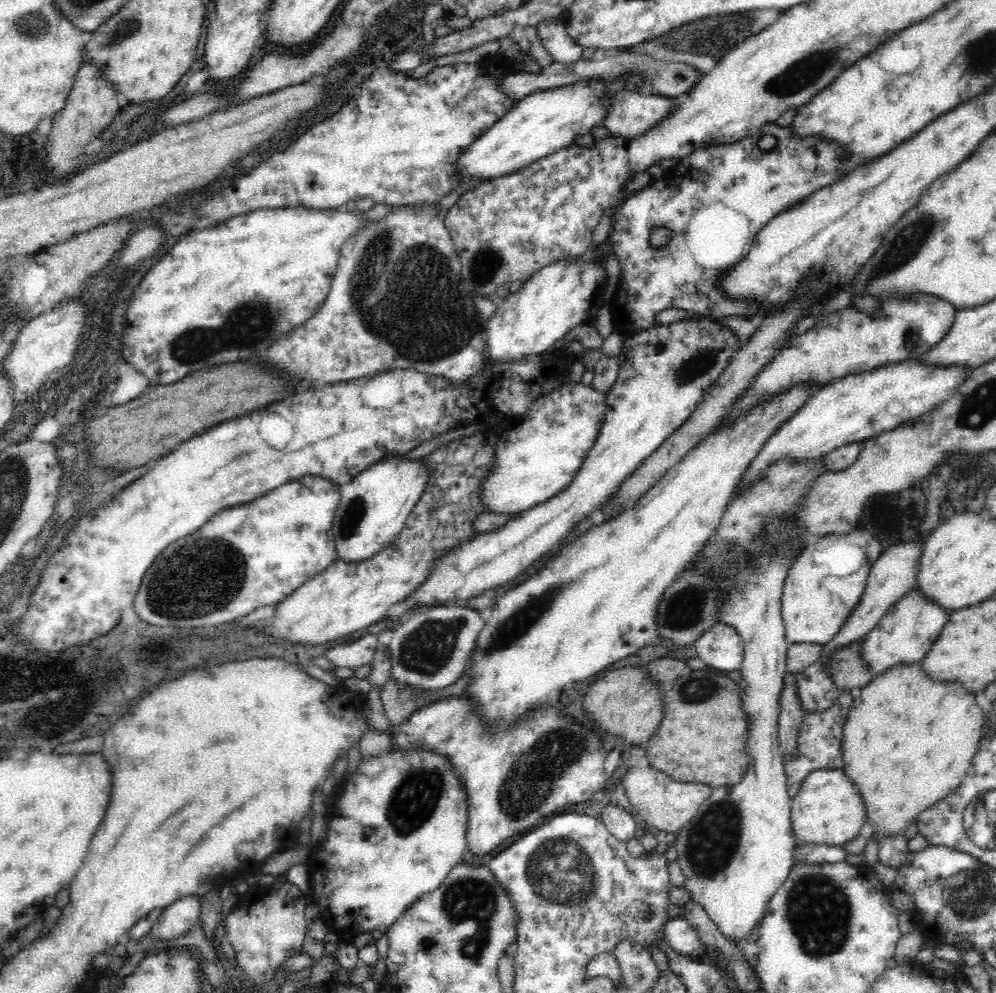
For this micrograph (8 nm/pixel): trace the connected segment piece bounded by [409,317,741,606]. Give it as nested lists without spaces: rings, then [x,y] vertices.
[[[710,317],[698,319],[683,318],[666,325],[653,324],[646,330],[635,331],[626,338],[619,353],[620,376],[614,386],[606,393],[607,410],[604,422],[596,442],[581,463],[580,470],[564,490],[548,499],[546,502],[533,506],[517,514],[510,522],[501,528],[488,533],[480,533],[450,548],[440,558],[433,560],[433,567],[428,578],[410,595],[410,600],[420,606],[444,600],[466,600],[482,594],[494,586],[500,586],[512,578],[516,578],[524,568],[528,568],[534,560],[538,560],[548,550],[556,548],[558,542],[568,534],[568,530],[578,524],[582,518],[590,515],[592,510],[598,510],[600,505],[611,497],[631,473],[638,469],[640,462],[662,445],[664,438],[670,436],[698,408],[702,393],[712,386],[723,374],[724,368],[735,352],[741,347],[738,336],[718,320]]]

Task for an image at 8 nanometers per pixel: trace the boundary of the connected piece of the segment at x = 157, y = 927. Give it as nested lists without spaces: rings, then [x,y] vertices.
[[[202,897],[178,898],[170,906],[162,909],[158,922],[151,928],[152,936],[160,940],[172,940],[188,932],[200,922]]]

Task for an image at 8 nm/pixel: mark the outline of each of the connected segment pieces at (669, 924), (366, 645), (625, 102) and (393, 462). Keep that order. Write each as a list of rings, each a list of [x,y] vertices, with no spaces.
[[[674,917],[673,920],[667,921],[664,925],[664,934],[665,944],[677,954],[684,954],[684,956],[692,954],[702,943],[696,929],[682,917]]]
[[[378,634],[361,636],[354,642],[330,648],[324,656],[330,660],[334,668],[350,668],[354,670],[358,666],[370,664],[378,642]]]
[[[620,91],[611,102],[606,127],[616,138],[636,138],[646,131],[652,130],[674,108],[677,97],[658,96],[634,91]]]
[[[401,455],[384,458],[357,474],[348,484],[339,485],[340,500],[332,527],[338,557],[355,564],[371,559],[391,544],[404,528],[428,481],[429,473],[420,458]]]

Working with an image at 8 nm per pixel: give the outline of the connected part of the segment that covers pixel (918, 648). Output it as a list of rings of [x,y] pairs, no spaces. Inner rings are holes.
[[[914,587],[904,598],[893,604],[888,612],[878,621],[878,624],[866,636],[860,638],[863,642],[862,659],[874,677],[895,666],[904,666],[911,663],[921,663],[934,640],[940,636],[944,625],[948,622],[950,613],[944,610],[939,603],[933,603],[922,591]]]

